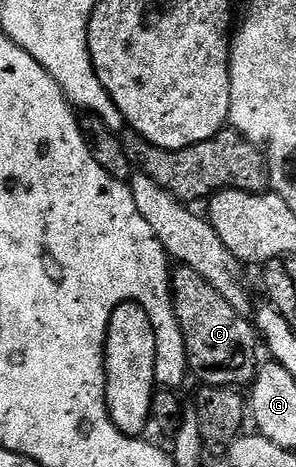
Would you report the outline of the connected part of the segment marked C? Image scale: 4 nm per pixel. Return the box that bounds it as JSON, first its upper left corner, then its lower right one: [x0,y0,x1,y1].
[169,267,257,387]

